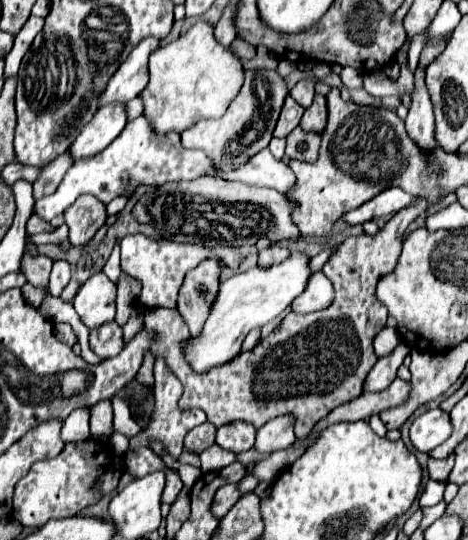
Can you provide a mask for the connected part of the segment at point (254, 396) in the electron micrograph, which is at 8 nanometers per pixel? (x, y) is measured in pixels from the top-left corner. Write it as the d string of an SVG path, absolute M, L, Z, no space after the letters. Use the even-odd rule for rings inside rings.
M415 197L411 207L393 215L375 237L347 237L323 265L323 273L335 285L335 299L329 307L309 315L289 313L281 321L279 331L261 339L255 349L243 351L237 359L225 363L225 367L217 367L205 375L195 373L181 355L181 343L177 341L189 337L181 313L163 307L145 311L147 327L157 327L159 331L157 341L151 345L151 353L163 357L167 367L183 383L185 391L179 399L179 409L199 407L207 413L207 421L217 427L233 421L247 421L255 425L255 429L277 415L293 415L295 435L301 439L331 409L359 397L361 385L377 361L373 339L387 321L385 307L375 299L375 285L381 275L389 275L397 267L403 231L417 215L427 211L427 205L425 199Z

